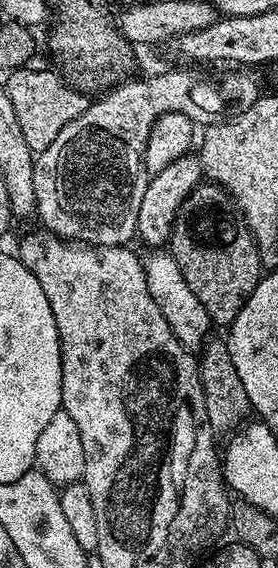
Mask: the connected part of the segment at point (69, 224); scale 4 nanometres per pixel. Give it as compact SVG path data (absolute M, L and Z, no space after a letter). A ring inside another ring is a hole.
M232 68L229 74L208 74L205 78L196 78L196 74L192 70L168 70L165 74L156 74L153 78L144 78L141 82L126 82L117 90L93 101L86 108L86 112L82 112L82 116L78 116L78 120L70 120L70 124L66 124L66 128L62 128L62 132L58 132L58 136L54 139L54 144L50 144L50 148L39 151L35 155L36 163L34 164L34 196L36 197L36 214L41 218L43 229L54 233L59 238L67 240L72 244L87 244L92 248L103 248L106 246L128 246L131 238L137 237L136 229L138 228L138 208L142 208L142 196L148 187L148 178L145 177L144 153L146 152L147 141L150 139L151 129L162 115L166 113L182 113L195 124L211 124L214 122L222 122L234 117L236 114L246 112L257 100L262 96L260 90L260 82L255 78L255 73L249 72L244 68Z

